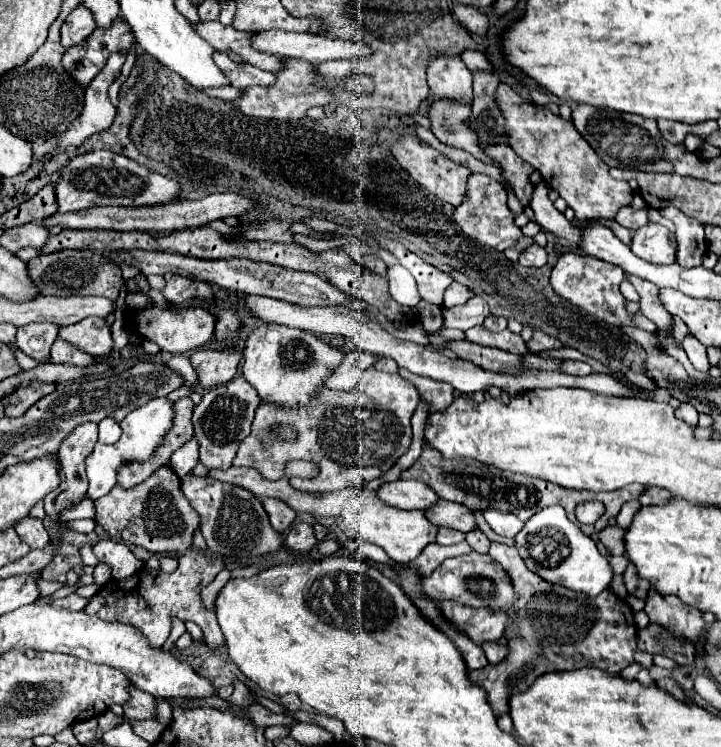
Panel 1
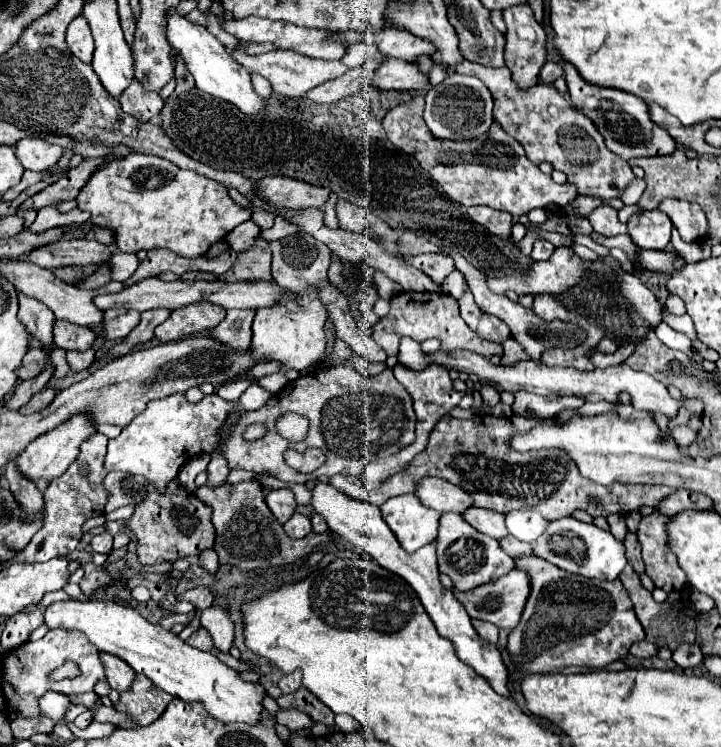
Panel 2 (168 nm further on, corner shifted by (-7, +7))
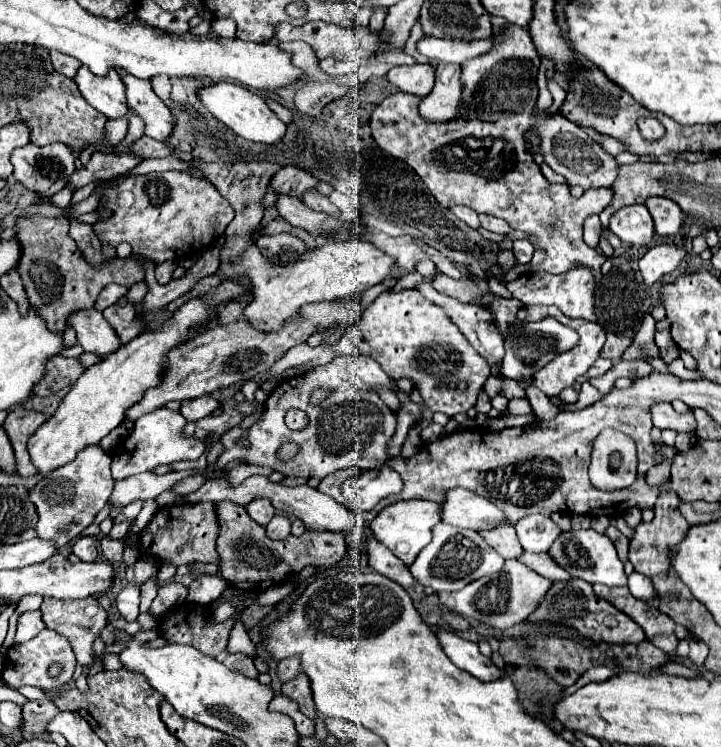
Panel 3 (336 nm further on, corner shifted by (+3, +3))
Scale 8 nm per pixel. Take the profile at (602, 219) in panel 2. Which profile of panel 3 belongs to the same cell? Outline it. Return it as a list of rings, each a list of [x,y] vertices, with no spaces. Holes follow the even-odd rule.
[[[509,24],[495,30],[493,38],[495,42],[489,52],[461,66],[461,100],[465,106],[455,122],[425,122],[417,114],[421,98],[397,92],[387,96],[371,114],[373,138],[387,154],[407,162],[443,208],[463,204],[479,214],[499,216],[515,230],[531,232],[537,238],[531,242],[547,252],[545,262],[533,270],[561,274],[579,262],[591,266],[599,280],[605,256],[585,244],[583,227],[591,214],[599,214],[609,206],[613,190],[585,190],[581,198],[573,198],[567,184],[551,184],[545,180],[521,138],[531,126],[531,114],[537,102],[535,78],[541,64],[539,54],[523,26]]]

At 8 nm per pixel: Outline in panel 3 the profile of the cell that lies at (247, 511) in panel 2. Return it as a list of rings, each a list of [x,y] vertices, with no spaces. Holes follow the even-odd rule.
[[[217,502],[215,514],[219,522],[217,568],[233,588],[243,592],[263,592],[275,584],[285,582],[305,566],[333,566],[347,552],[345,538],[339,532],[305,532],[303,536],[289,536],[287,540],[273,542],[267,538],[265,528],[253,522],[247,510],[235,502]]]

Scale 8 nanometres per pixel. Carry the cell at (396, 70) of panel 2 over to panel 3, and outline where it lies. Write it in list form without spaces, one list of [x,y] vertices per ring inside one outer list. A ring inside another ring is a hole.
[[[413,64],[413,66],[397,66],[391,68],[385,76],[393,86],[401,92],[409,92],[415,96],[425,96],[433,88],[435,70],[429,64]]]

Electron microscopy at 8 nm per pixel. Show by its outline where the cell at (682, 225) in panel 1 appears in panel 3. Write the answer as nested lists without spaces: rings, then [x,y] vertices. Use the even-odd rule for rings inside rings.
[[[649,198],[645,202],[645,206],[649,208],[653,220],[655,220],[655,232],[661,238],[669,238],[679,234],[681,226],[683,226],[683,210],[679,208],[677,202],[669,200],[669,198]]]

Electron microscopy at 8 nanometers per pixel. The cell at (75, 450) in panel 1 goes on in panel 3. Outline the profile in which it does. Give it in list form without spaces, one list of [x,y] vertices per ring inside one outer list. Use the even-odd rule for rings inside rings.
[[[87,446],[77,454],[73,462],[45,474],[41,482],[29,490],[29,498],[39,514],[35,528],[39,538],[49,538],[51,542],[57,542],[57,548],[63,548],[93,522],[97,512],[107,504],[113,488],[109,464],[111,458],[101,446]]]

